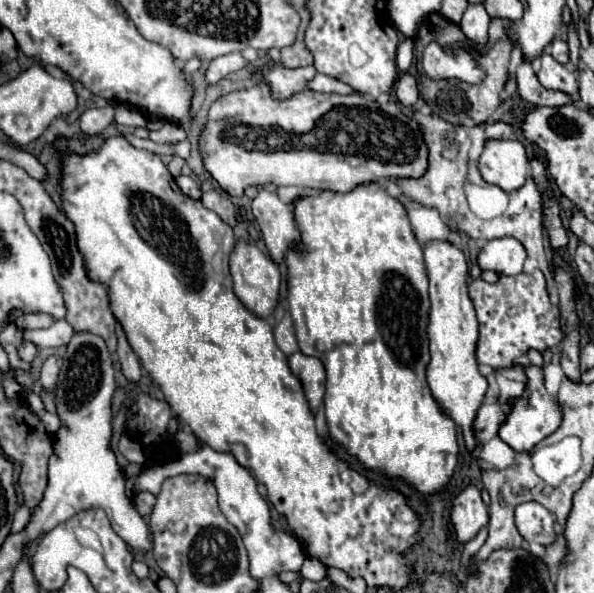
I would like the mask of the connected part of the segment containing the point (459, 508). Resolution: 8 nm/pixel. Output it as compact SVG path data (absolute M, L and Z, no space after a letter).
M467 487L457 495L451 509L451 523L455 531L455 539L459 543L467 543L477 537L479 529L485 527L489 521L487 507L481 499L479 489Z

